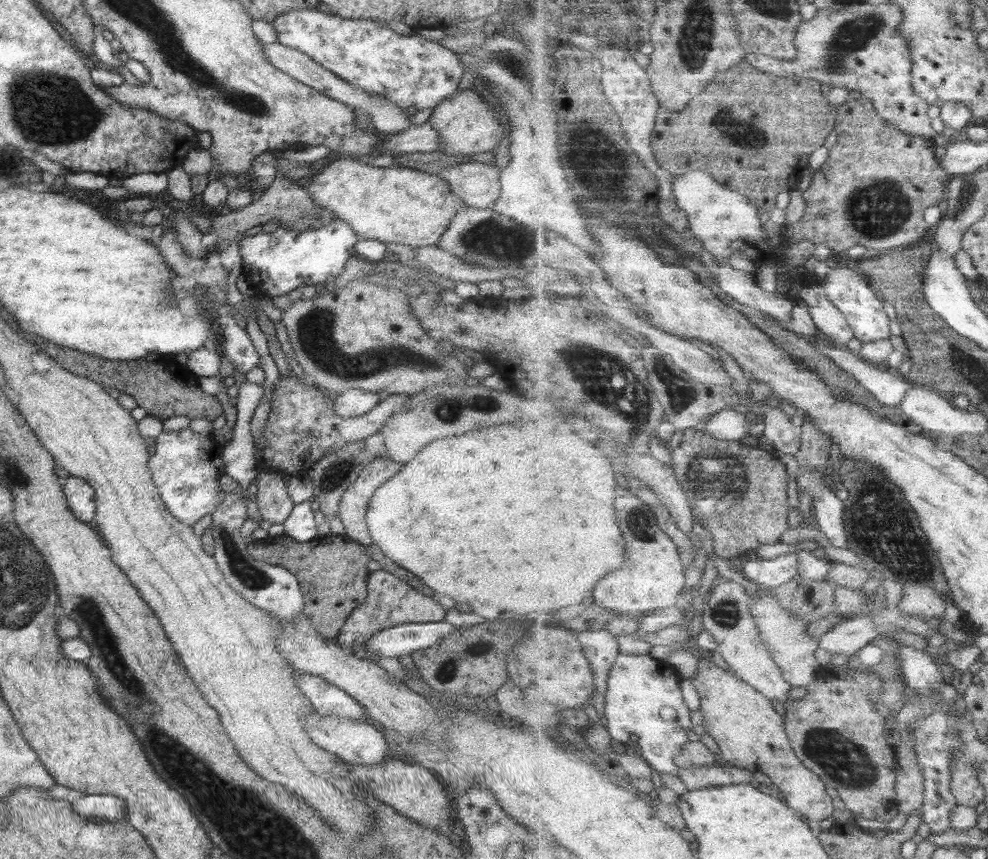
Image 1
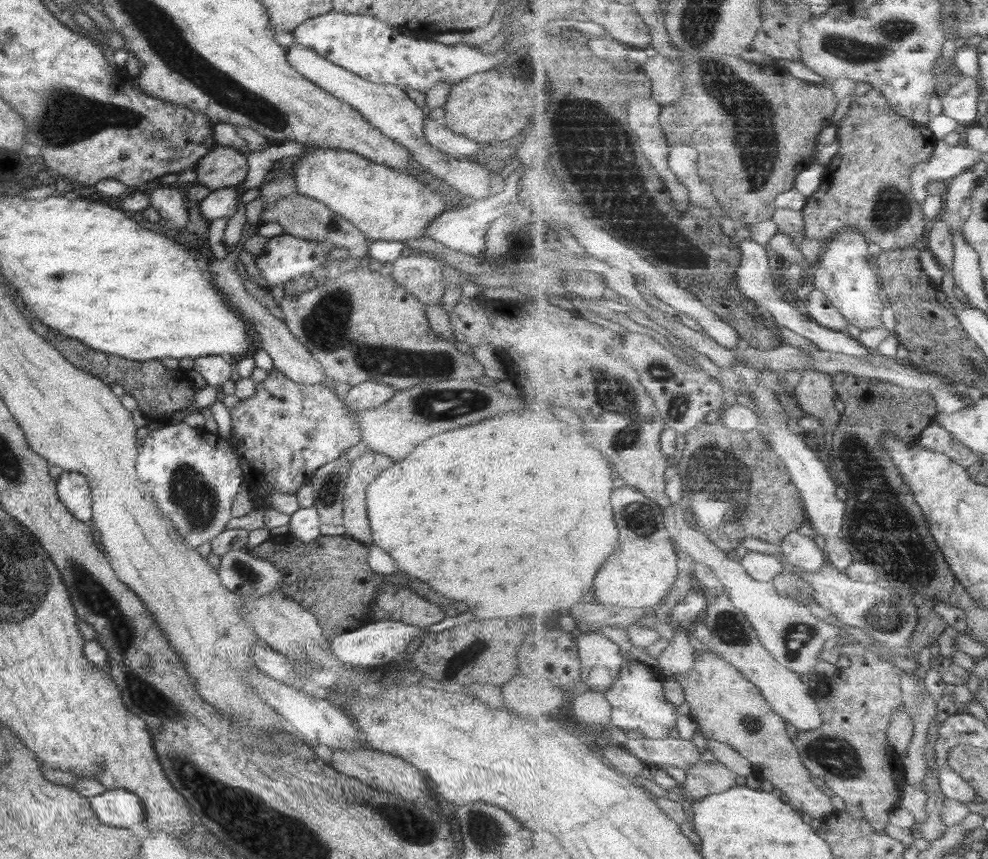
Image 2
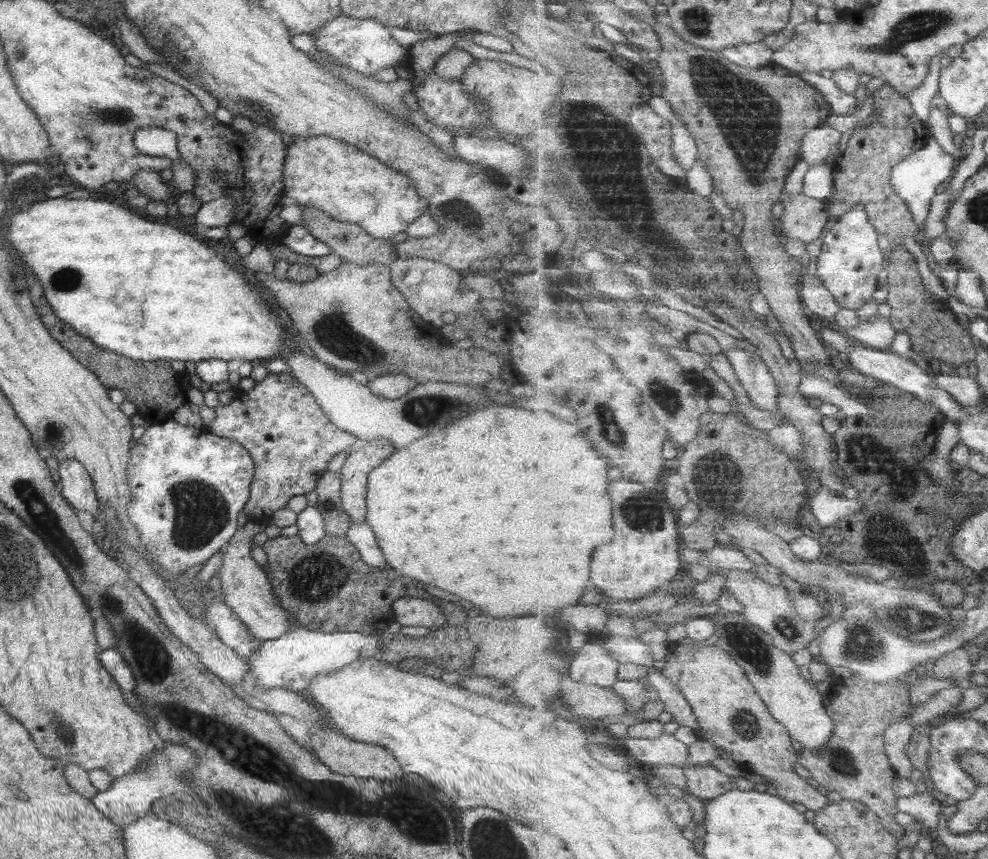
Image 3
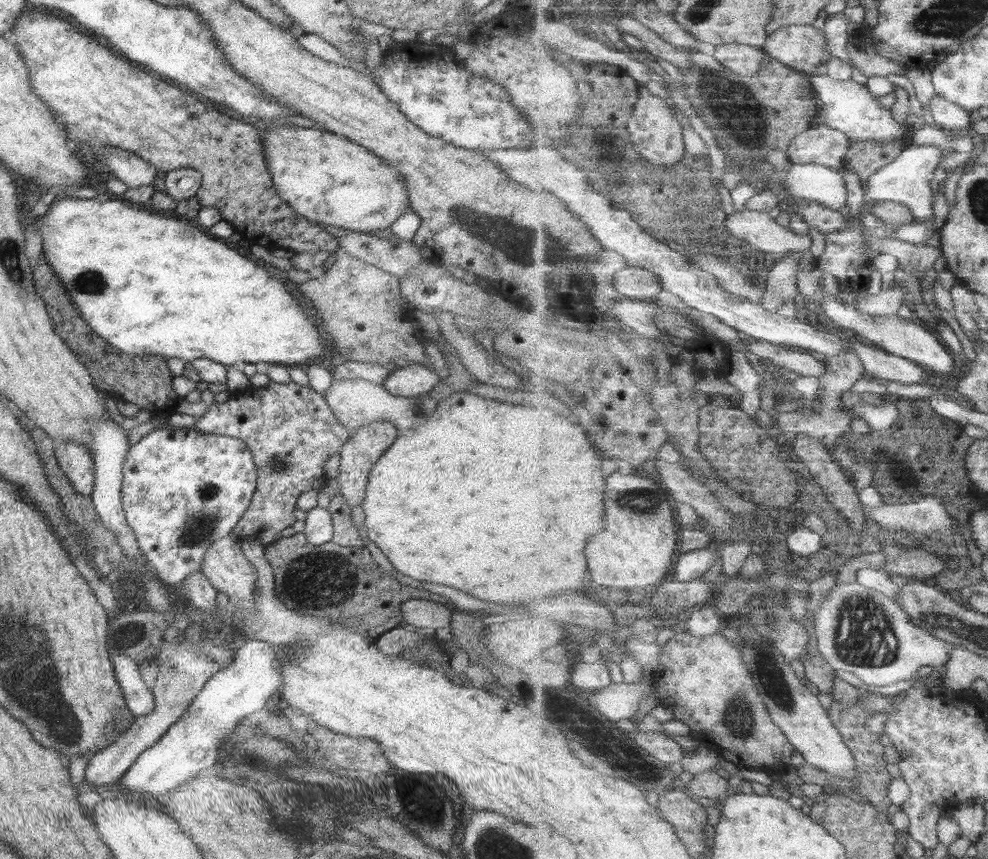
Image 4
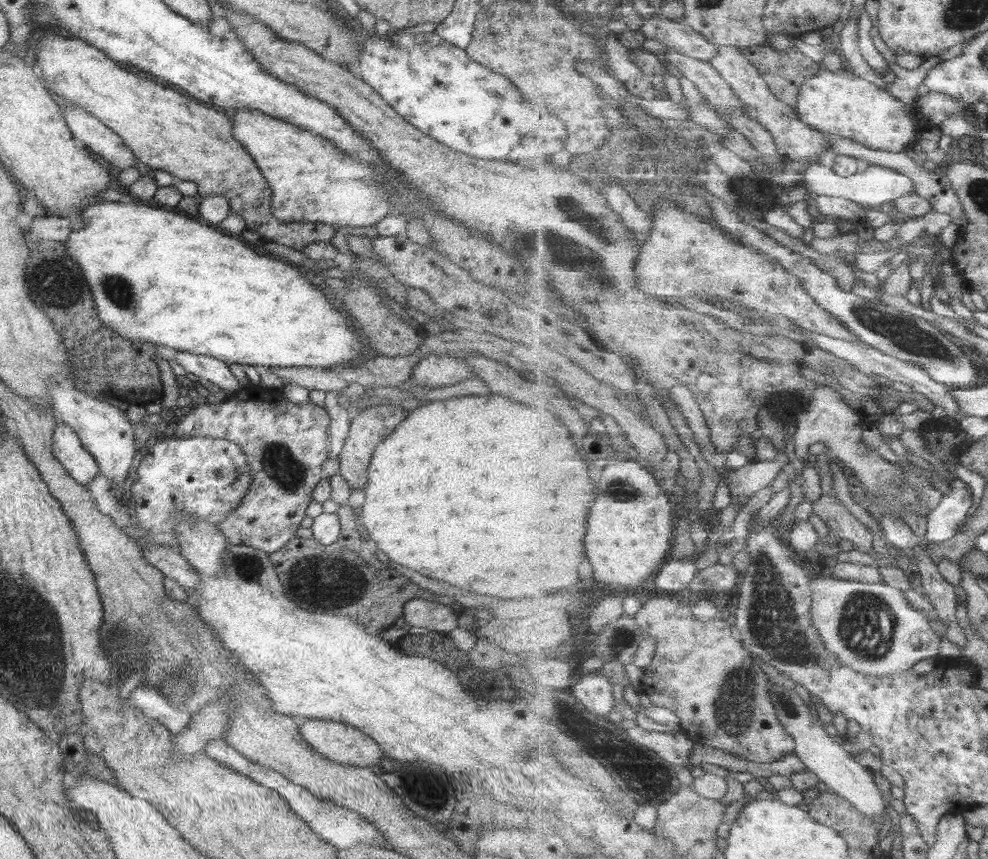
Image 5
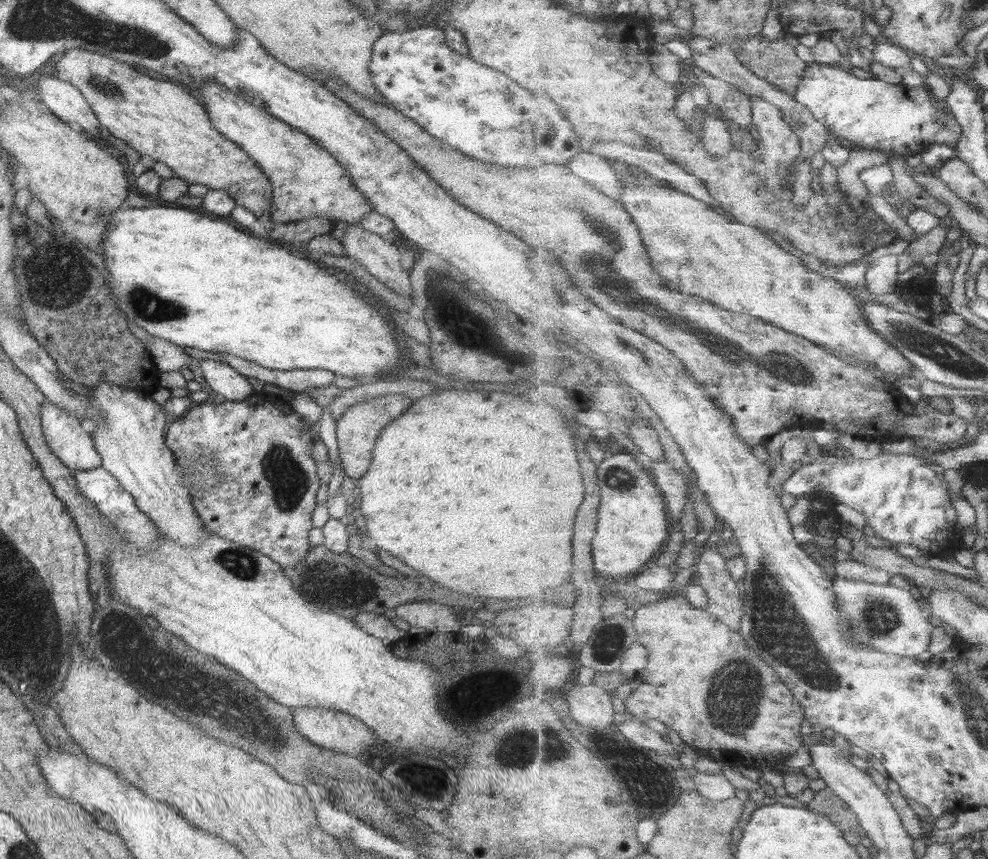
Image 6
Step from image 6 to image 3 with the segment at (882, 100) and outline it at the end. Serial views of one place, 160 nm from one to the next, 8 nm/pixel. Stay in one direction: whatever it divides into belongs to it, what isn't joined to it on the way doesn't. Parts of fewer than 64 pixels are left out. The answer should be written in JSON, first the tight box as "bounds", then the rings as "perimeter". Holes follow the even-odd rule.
{"bounds":[797,70,857,115],"perimeter":[[[808,70],[797,74],[804,78],[811,86],[816,87],[818,91],[821,91],[821,94],[827,98],[832,106],[833,113],[850,115],[855,111],[853,110],[857,106],[855,95],[841,90],[841,87],[837,86],[832,77],[825,78],[820,73],[809,72]]]}

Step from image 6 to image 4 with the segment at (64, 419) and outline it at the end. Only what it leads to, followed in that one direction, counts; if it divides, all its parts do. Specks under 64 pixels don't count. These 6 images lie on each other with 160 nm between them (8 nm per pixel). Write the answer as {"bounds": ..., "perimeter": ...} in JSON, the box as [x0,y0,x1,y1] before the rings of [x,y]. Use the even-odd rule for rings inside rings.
{"bounds":[54,441,94,496],"perimeter":[[[67,441],[54,449],[54,455],[75,492],[90,496],[94,480],[94,464],[90,453],[81,445]]]}

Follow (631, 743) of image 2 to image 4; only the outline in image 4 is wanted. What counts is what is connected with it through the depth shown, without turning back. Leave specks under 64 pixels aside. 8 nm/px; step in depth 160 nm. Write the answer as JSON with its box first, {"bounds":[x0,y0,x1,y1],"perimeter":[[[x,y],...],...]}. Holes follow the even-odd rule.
{"bounds":[636,731,688,763],"perimeter":[[[638,731],[636,742],[661,762],[681,763],[688,755],[675,740],[658,732]]]}

